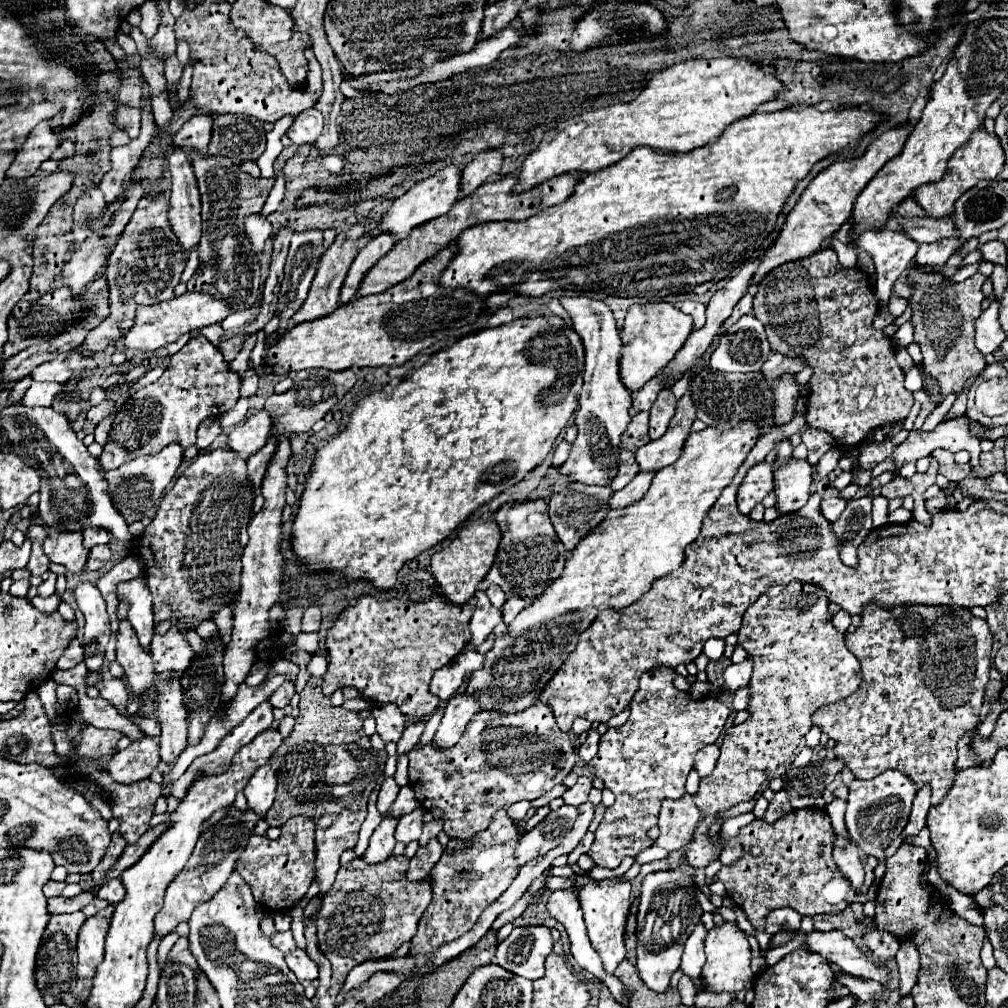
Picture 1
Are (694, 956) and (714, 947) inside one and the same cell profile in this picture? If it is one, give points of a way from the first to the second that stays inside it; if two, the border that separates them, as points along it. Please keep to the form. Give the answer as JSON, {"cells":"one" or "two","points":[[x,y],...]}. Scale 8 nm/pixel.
{"cells":"two","points":[[700,990],[702,987],[700,984],[701,969],[706,963],[705,939],[709,930]]}

